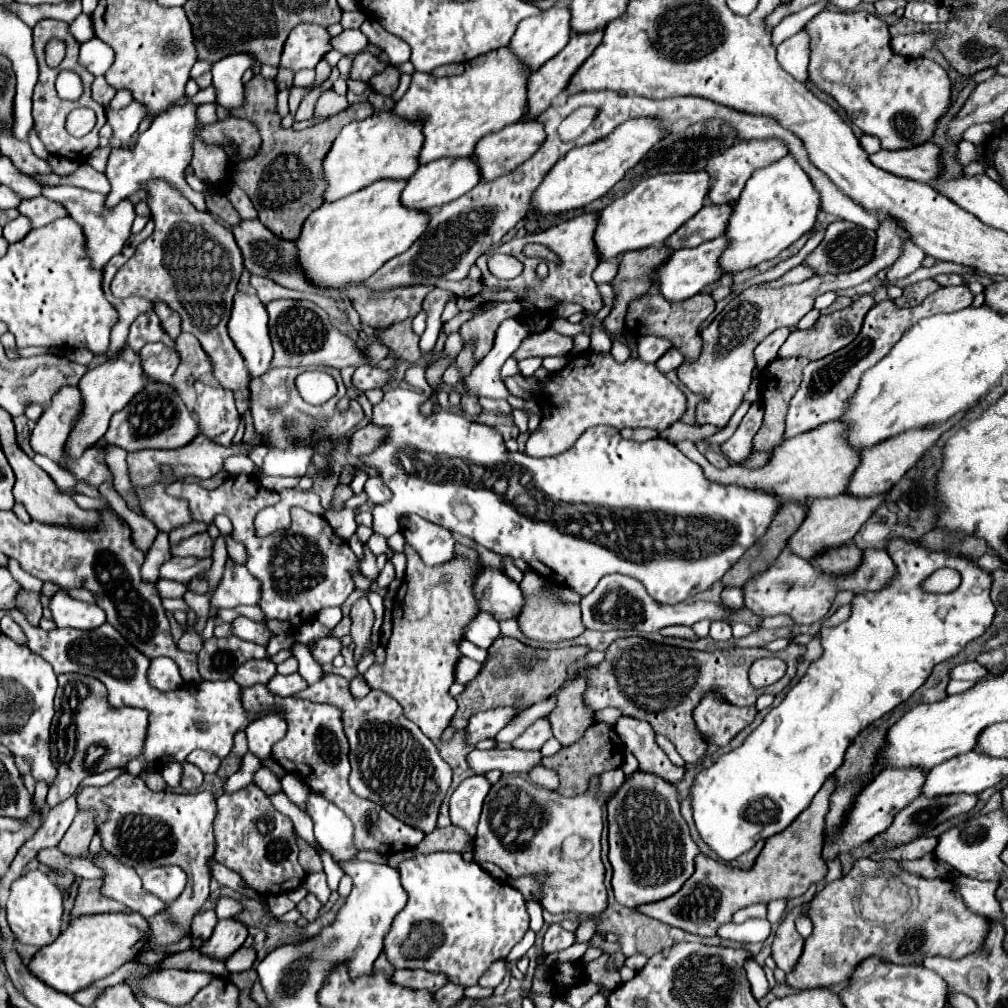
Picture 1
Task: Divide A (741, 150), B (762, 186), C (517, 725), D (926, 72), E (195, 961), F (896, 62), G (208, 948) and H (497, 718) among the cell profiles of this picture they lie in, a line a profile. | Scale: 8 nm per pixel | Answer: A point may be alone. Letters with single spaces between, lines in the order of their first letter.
A
B
C
D F
E
G
H

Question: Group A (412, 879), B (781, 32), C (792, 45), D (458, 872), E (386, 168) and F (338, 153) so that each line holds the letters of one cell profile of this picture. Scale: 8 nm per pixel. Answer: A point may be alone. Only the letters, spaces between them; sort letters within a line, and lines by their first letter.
A D
B
C
E F

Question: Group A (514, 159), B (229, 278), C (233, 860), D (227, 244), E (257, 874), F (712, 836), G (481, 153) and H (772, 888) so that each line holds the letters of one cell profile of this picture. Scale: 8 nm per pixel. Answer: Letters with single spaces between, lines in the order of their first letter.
A G
B D
C E
F
H

